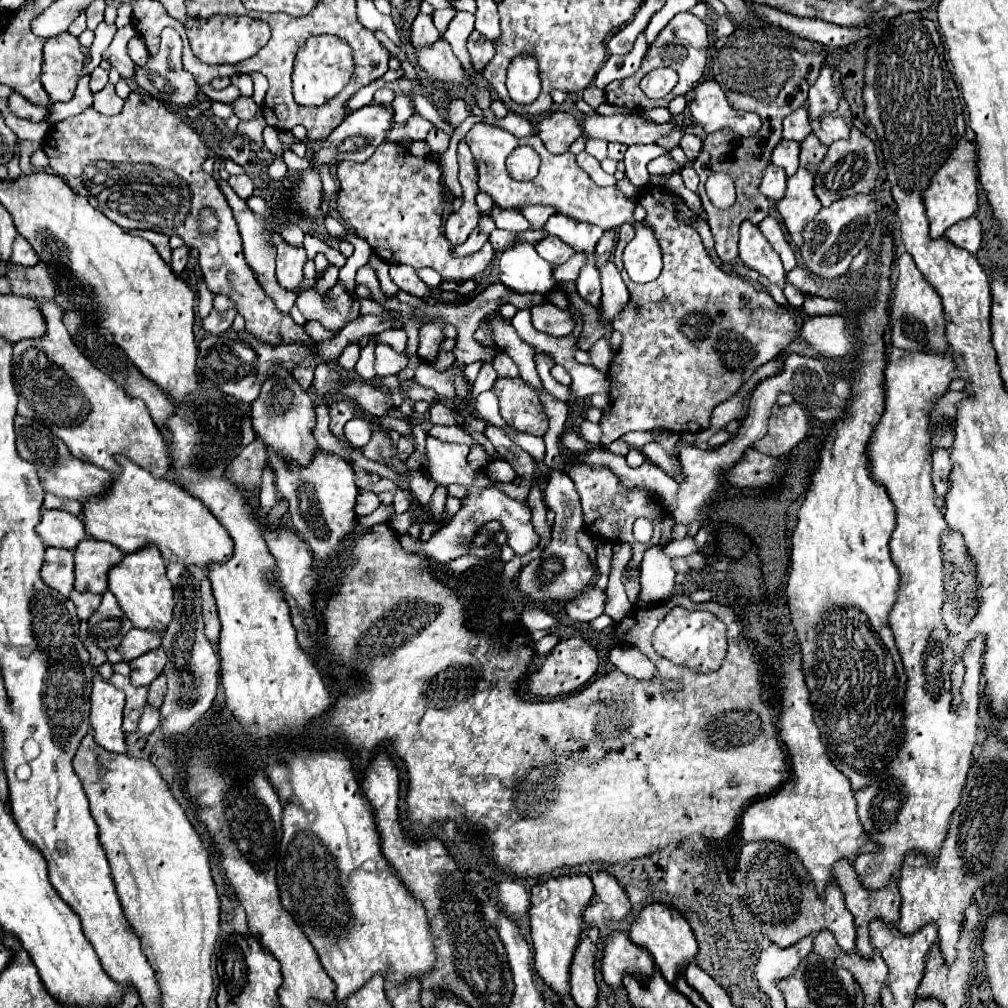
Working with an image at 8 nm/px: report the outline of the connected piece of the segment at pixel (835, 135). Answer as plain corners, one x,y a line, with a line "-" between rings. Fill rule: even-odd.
840,100
838,110
812,120
812,132
818,136
820,144
826,146
840,138
846,138
850,134
850,128
852,128
852,116
846,100

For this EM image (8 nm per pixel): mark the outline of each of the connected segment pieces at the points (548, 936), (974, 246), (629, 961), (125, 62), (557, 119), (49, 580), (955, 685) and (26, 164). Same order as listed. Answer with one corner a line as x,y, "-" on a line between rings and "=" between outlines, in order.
562,874
558,878
548,878
532,886
530,894
530,928
532,928
532,944
534,944
534,966
542,980
558,994
570,990
570,962
574,958
574,950
582,932
582,912
590,904
594,896
594,886
590,876
586,874
=
966,218
966,220
960,220
956,222
954,226
950,226
946,232
944,232
944,238
946,240
952,240
954,246
958,248
964,248
968,250
970,254
976,254
978,248
980,248
980,240
982,240
982,234
980,234
980,222
978,218
=
612,932
602,950
602,976
616,988
622,986
624,974
636,974
640,978
650,978
654,972
654,960
646,948
632,944
626,932
=
132,26
118,28
114,40
106,48
106,52
102,52
102,60
108,60
110,66
114,66
120,72
120,76
126,80
130,80
134,76
134,62
130,60
128,52
126,52
126,44
134,36
136,36
136,30
=
566,112
546,116
536,128
536,136
544,140
544,146
553,154
564,154
580,134
583,134
580,122
=
46,548
44,566
40,570
40,576
50,588
54,588
64,598
68,598
68,594
74,588
72,552
70,550
62,550
62,548
=
958,658
958,662
952,666
952,692
954,692
954,704
958,704
960,700
960,686
962,686
962,674
964,674
964,666
962,666
962,658
=
20,140
20,152
18,152
18,156
20,156
20,168
22,168
22,174
32,174
32,172
34,172
32,164
30,164
30,156
32,156
36,150
40,150
40,146
42,146
42,142

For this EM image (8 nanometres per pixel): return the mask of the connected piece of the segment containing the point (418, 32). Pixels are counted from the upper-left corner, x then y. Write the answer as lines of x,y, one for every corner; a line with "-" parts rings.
418,14
414,24
412,24
412,44
416,48
424,48
428,44
434,44
440,38
436,26
432,24
432,16
428,14

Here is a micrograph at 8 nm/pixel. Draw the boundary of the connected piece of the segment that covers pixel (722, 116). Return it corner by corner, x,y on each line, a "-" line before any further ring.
702,80
694,88
694,100
690,102
690,114
704,128
706,134
712,134
722,128
730,128
742,136
754,136
760,128
760,118
752,112
734,110
722,88
716,80

